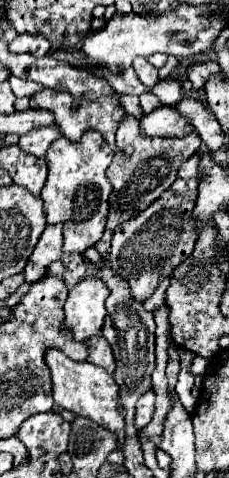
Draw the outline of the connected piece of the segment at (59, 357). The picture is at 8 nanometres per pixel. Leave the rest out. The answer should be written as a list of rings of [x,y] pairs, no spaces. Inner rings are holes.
[[[47,349],[45,351],[45,363],[51,369],[51,377],[53,377],[53,399],[55,399],[55,403],[67,411],[73,411],[75,415],[89,417],[91,421],[103,425],[109,431],[115,431],[119,437],[119,447],[121,447],[123,439],[125,439],[125,435],[123,435],[125,421],[117,413],[119,387],[117,387],[113,375],[103,371],[103,367],[91,365],[87,361],[83,361],[83,363],[73,361],[59,349]]]

